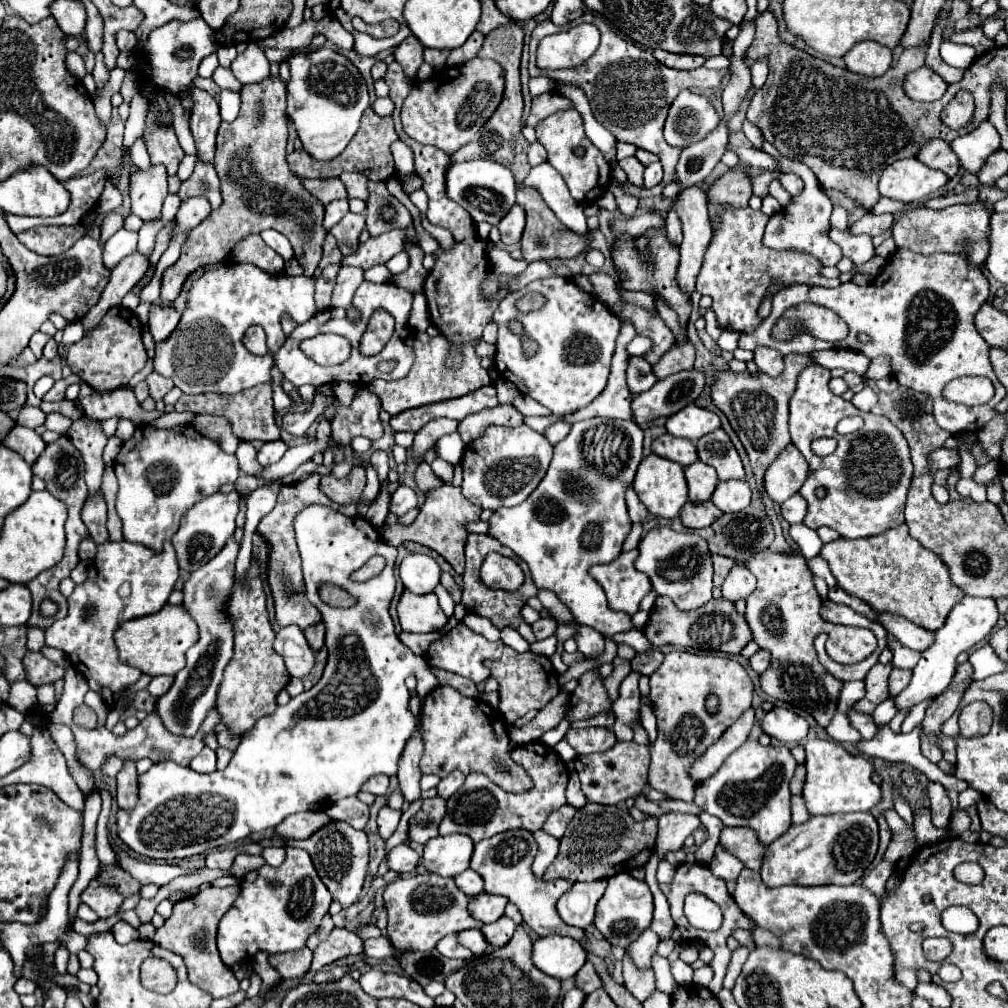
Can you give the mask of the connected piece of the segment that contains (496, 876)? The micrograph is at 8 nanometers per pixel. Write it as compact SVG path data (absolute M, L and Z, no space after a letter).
M512 829L506 833L498 833L490 839L482 839L476 843L474 847L474 855L470 861L470 869L474 869L476 873L480 873L484 877L484 891L492 893L492 895L504 895L508 897L512 903L518 905L524 923L538 935L550 935L550 933L558 933L558 935L568 935L574 939L582 939L584 931L566 925L556 911L554 901L558 901L558 897L562 893L566 893L572 885L568 881L556 879L552 883L546 881L538 881L532 875L532 861L538 853L538 843L534 841L534 835L526 829Z

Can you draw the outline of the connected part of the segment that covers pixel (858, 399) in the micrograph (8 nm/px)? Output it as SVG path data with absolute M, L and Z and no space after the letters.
M864 385L864 389L852 397L852 405L860 411L872 411L876 405L876 391L870 385Z

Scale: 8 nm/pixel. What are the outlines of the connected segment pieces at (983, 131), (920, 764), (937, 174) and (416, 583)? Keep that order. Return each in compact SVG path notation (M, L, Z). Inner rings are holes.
M984 121L976 131L954 139L950 147L958 155L966 171L978 173L986 157L992 155L1000 147L1000 135L988 121Z
M888 725L878 729L878 735L870 741L860 741L860 753L870 755L870 757L882 757L888 761L902 761L908 763L910 767L922 771L928 775L930 781L940 783L946 791L964 791L968 787L966 781L960 781L954 775L944 773L938 765L930 763L922 753L920 753L920 729L922 725L916 725L910 733L892 733Z
M916 157L890 163L880 177L880 195L894 201L922 201L948 183L946 173L926 167Z
M406 555L400 563L404 587L416 595L432 593L440 585L440 565L430 555Z

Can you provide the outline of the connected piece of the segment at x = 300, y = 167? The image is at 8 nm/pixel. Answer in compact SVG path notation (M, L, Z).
M368 107L362 115L360 129L356 131L356 135L352 137L352 141L348 143L348 147L344 149L342 155L334 157L332 161L316 161L304 149L298 149L288 155L288 165L298 177L310 177L310 179L338 177L344 171L362 171L372 181L386 181L394 175L394 161L392 161L392 153L390 153L390 145L394 141L398 141L398 133L394 131L392 117L380 117L372 111L372 107Z

